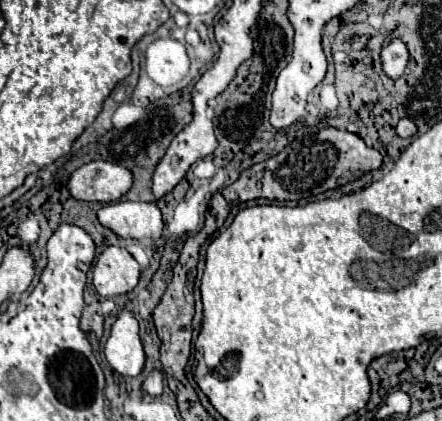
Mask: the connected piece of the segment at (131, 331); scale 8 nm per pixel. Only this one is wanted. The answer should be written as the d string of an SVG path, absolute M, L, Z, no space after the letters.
M122 310L106 342L106 358L122 376L138 376L144 370L146 354L138 336L138 322L132 312Z

